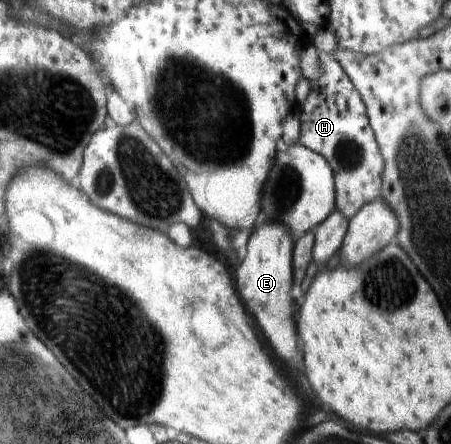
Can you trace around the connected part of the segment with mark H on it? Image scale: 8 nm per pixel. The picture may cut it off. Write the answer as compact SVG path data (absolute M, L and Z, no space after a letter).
M317 52L317 55L321 61L321 74L318 79L308 81L309 95L300 105L298 118L301 131L297 141L315 153L323 154L330 162L337 194L335 209L351 219L363 205L381 196L383 157L369 125L361 95L349 81L347 72L343 71L335 55L325 52Z

